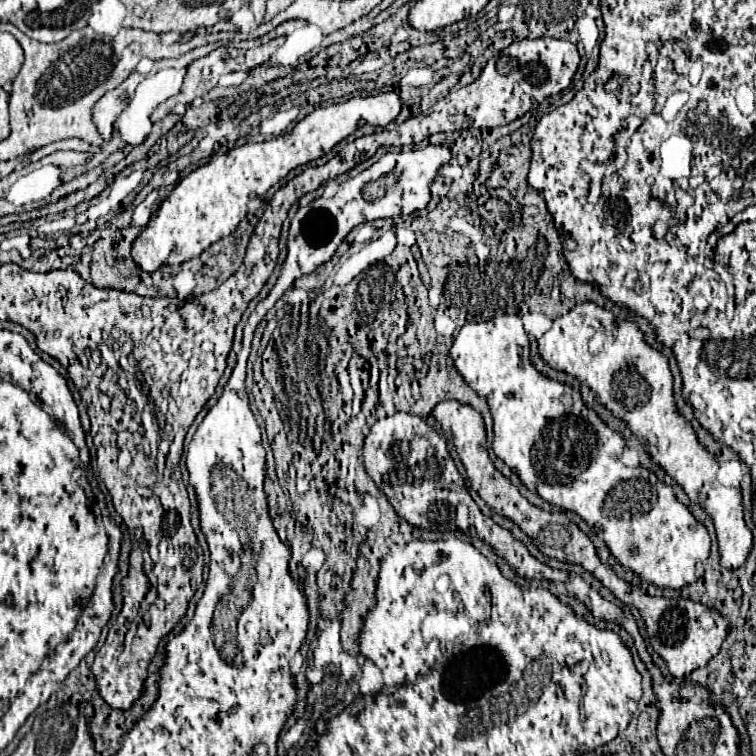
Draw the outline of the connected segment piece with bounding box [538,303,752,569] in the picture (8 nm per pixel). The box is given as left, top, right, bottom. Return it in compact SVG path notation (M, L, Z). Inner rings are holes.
M580 303L566 315L554 319L552 329L538 339L538 349L552 369L566 371L586 383L612 413L628 423L630 431L642 441L652 461L670 473L694 503L704 505L714 519L722 567L738 569L744 565L752 549L752 531L744 521L742 491L718 483L716 473L720 465L716 455L698 441L692 423L676 405L668 357L646 343L644 333L636 323L616 319L610 309L598 307L596 303ZM596 333L604 335L600 353L590 351L590 341Z

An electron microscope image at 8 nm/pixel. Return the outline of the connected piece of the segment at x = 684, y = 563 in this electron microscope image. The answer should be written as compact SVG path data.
M500 315L500 317L494 317L490 321L484 321L484 323L468 323L460 329L458 337L454 339L454 345L450 349L450 357L454 359L454 367L458 369L458 373L464 377L464 381L476 389L476 393L484 395L486 401L488 401L488 407L492 411L492 419L494 419L494 453L512 469L518 473L518 477L522 479L522 483L530 489L530 491L536 491L542 499L546 499L548 503L556 505L556 507L562 507L562 509L568 509L568 511L574 511L578 513L588 525L594 527L594 531L600 535L602 531L602 539L606 541L606 545L610 547L610 553L628 569L632 569L634 573L638 573L644 581L650 581L658 587L672 587L672 589L680 589L688 583L694 583L696 579L700 579L704 575L704 569L708 565L708 555L710 555L710 533L708 529L688 511L688 507L684 503L680 503L674 495L674 489L670 485L666 485L664 481L660 481L656 477L656 473L652 469L646 469L646 467L626 467L620 457L622 457L622 451L624 451L624 435L610 429L602 419L600 415L588 407L584 401L582 401L582 395L580 391L574 393L574 389L570 385L564 385L560 381L550 381L548 377L544 377L540 371L534 369L532 361L530 361L530 341L528 341L528 335L522 327L522 319L518 315Z

